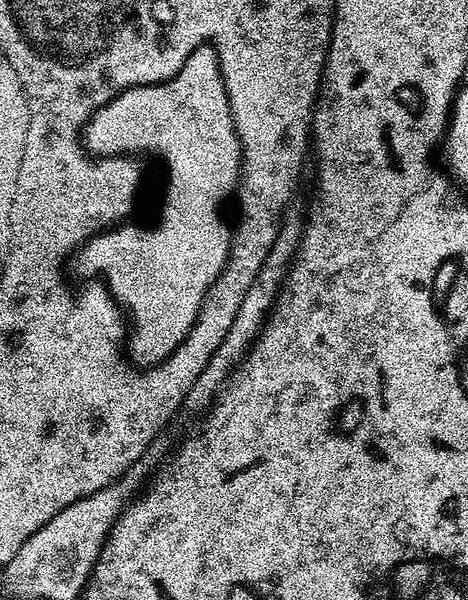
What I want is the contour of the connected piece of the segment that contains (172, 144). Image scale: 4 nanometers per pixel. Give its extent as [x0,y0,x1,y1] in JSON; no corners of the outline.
[72,46,244,368]

